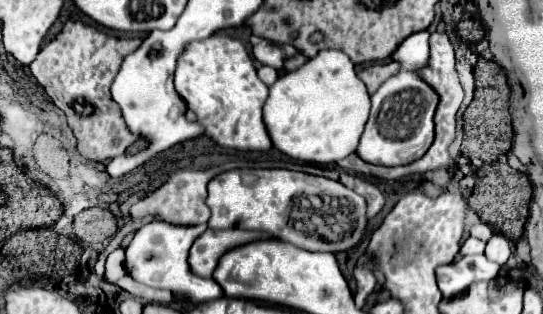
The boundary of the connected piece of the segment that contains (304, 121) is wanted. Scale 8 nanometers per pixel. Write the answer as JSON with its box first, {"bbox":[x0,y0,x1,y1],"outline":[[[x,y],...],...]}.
{"bbox":[264,49,370,163],"outline":[[[338,49],[320,51],[296,71],[284,73],[270,87],[264,123],[272,145],[306,163],[336,163],[356,151],[370,113],[370,95],[358,79],[350,57]]]}

